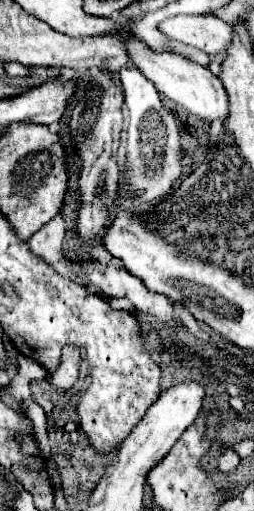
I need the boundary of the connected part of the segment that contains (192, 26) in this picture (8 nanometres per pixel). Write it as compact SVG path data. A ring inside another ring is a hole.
M173 16L163 20L161 30L173 40L195 46L207 54L225 52L235 34L233 24L217 16Z

